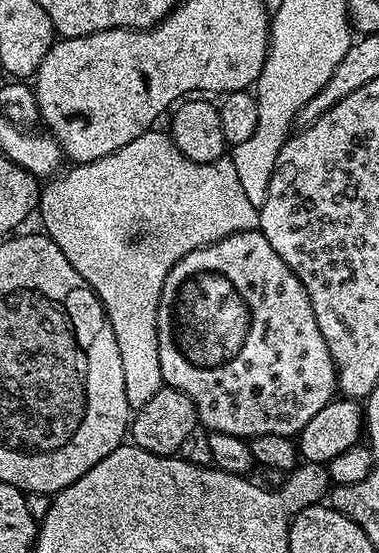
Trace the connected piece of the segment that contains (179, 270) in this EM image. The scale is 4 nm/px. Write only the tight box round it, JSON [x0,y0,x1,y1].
[157,229,336,439]

